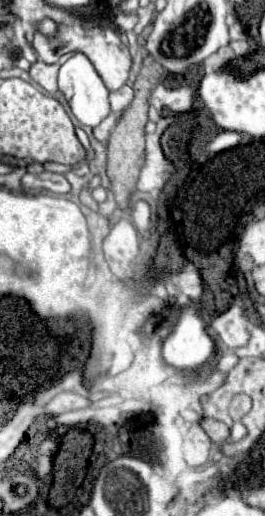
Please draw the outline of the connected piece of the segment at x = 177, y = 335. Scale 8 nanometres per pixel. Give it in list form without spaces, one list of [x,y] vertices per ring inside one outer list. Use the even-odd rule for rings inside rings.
[[[185,308],[181,312],[173,332],[163,342],[163,360],[169,366],[179,368],[179,370],[195,370],[199,366],[203,366],[211,354],[213,354],[213,340],[205,332],[205,322],[201,320],[201,316],[195,308]]]

